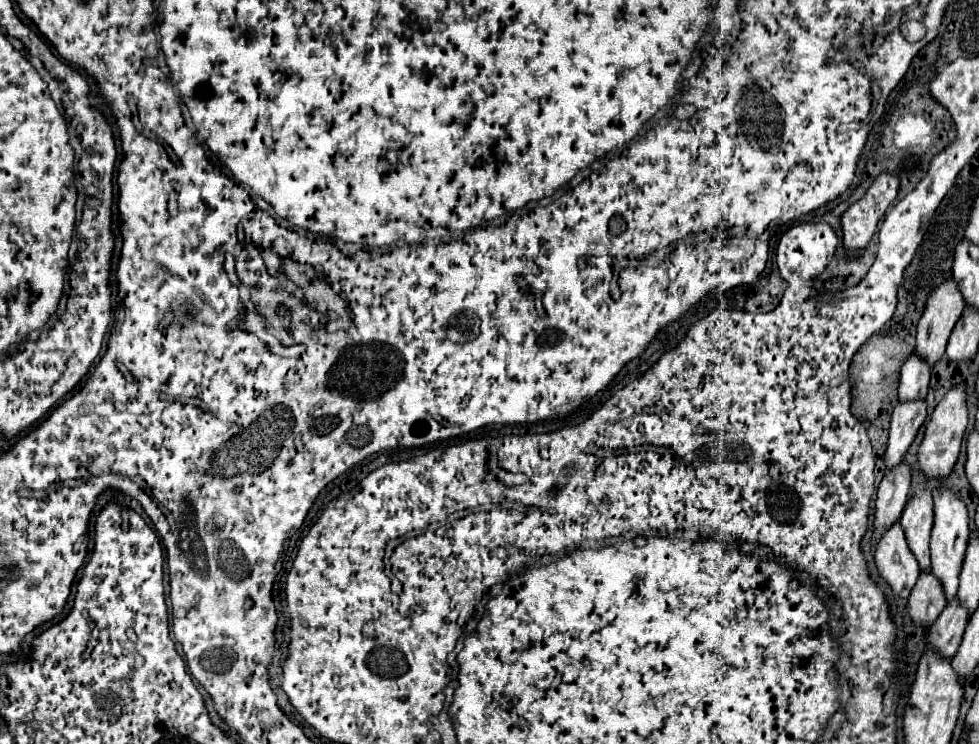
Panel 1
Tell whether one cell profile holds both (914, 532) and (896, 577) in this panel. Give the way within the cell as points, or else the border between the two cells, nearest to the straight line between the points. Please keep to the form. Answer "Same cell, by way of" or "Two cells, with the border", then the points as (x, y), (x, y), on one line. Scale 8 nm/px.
Two cells, with the border (899, 521), (900, 525), (903, 527), (907, 544), (909, 545), (911, 552), (915, 555), (916, 561), (919, 563), (920, 569), (922, 571)

